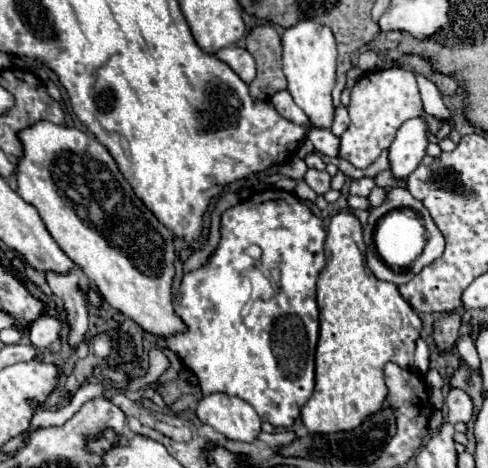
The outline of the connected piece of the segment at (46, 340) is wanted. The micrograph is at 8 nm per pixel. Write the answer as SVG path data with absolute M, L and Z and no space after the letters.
M39 316L39 320L35 320L35 324L31 324L29 330L31 344L37 348L47 348L59 338L59 334L61 334L61 324L51 316Z

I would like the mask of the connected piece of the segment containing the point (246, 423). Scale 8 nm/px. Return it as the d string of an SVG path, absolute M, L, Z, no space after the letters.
M219 392L199 400L197 418L235 442L253 442L261 432L261 420L247 402Z

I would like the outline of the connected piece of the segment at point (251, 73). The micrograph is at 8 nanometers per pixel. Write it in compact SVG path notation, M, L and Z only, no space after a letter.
M227 46L215 54L221 62L225 62L243 82L251 82L255 78L255 60L253 56L239 46Z

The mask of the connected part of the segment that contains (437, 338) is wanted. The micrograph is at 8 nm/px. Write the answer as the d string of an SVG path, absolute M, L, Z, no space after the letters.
M459 312L445 314L439 320L435 320L435 324L433 324L433 342L439 346L439 350L443 354L451 354L453 352L461 322L463 320L461 320Z

